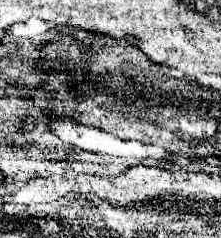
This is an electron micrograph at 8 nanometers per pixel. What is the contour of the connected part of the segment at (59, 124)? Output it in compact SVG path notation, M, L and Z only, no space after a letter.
M69 117L51 119L51 129L63 143L93 153L142 160L148 157L165 160L169 152L155 145L144 145L138 141L123 141L111 133L99 131L91 125L79 125Z

